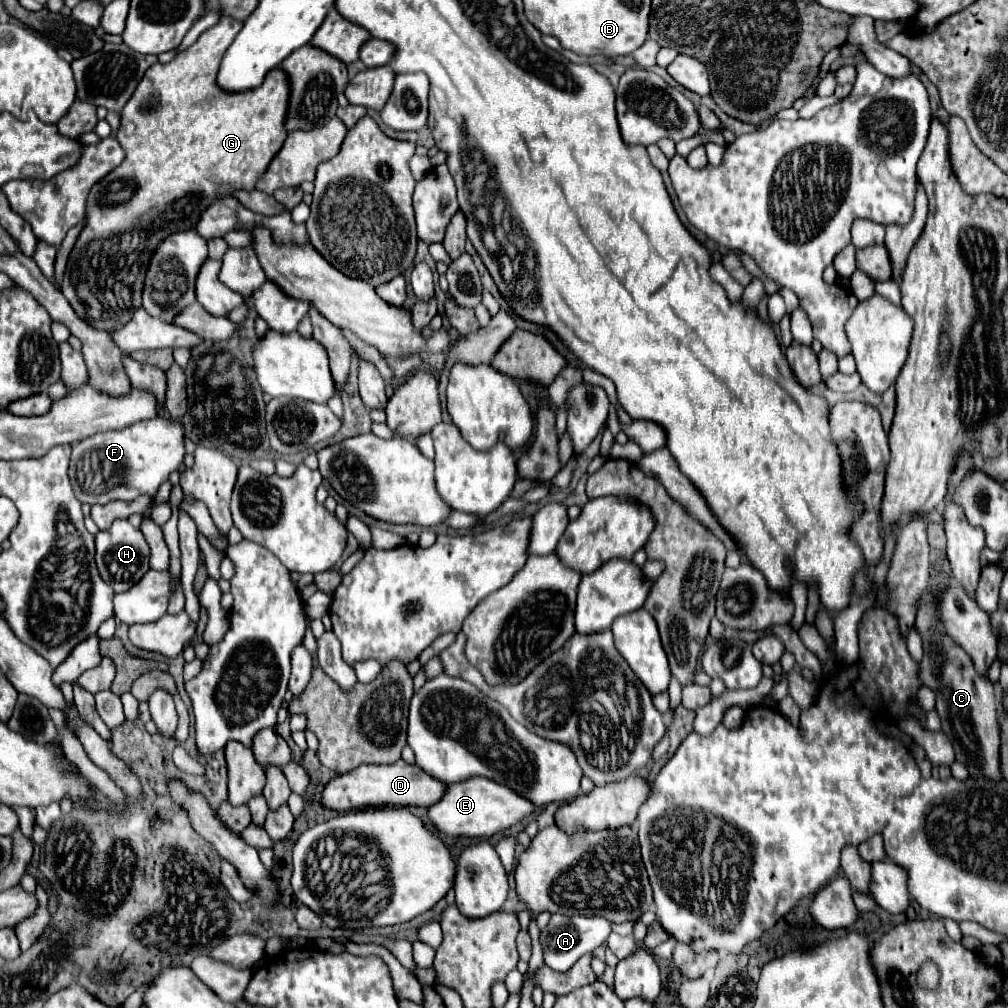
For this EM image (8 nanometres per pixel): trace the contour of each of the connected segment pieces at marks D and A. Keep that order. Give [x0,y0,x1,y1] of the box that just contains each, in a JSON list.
[[321,760,445,812],[541,914,613,972]]

